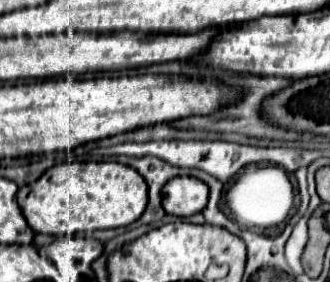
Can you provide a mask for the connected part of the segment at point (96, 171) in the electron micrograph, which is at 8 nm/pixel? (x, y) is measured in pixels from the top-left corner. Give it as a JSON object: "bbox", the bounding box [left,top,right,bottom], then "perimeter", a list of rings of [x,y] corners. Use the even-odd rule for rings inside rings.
{"bbox":[17,162,149,236],"perimeter":[[[67,162],[49,168],[37,182],[21,186],[17,194],[17,202],[23,210],[27,224],[33,232],[51,234],[51,236],[69,236],[75,232],[95,232],[107,228],[129,226],[141,218],[149,202],[149,188],[143,176],[139,176],[133,168],[127,168],[117,162]]]}

